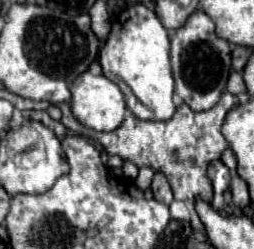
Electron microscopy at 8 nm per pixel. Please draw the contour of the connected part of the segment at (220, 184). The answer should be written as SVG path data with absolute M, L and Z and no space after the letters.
M214 160L208 166L208 178L214 188L214 204L218 206L218 202L222 202L222 194L230 186L230 170L222 164L222 160Z

